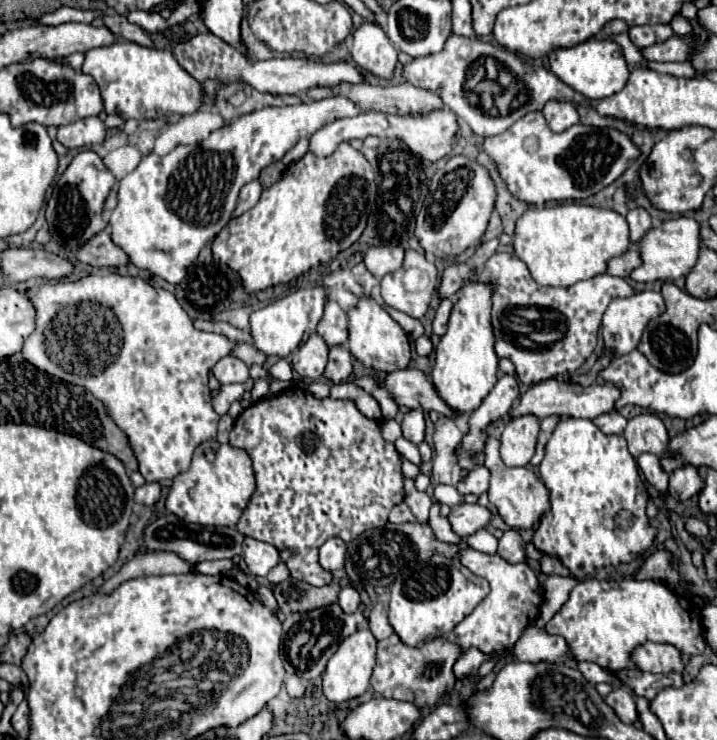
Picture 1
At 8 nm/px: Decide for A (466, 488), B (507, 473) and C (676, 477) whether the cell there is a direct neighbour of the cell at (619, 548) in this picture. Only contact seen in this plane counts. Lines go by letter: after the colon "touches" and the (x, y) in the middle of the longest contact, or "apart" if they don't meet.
A: apart
B: touches (547, 498)
C: apart

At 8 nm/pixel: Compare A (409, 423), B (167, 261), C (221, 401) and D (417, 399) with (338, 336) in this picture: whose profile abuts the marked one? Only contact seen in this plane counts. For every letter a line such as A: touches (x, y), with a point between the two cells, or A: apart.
A: apart
B: apart
C: apart
D: apart

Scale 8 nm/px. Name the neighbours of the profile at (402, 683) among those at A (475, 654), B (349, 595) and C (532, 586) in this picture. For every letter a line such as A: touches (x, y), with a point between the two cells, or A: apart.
A: touches (452, 667)
B: apart
C: touches (453, 643)

